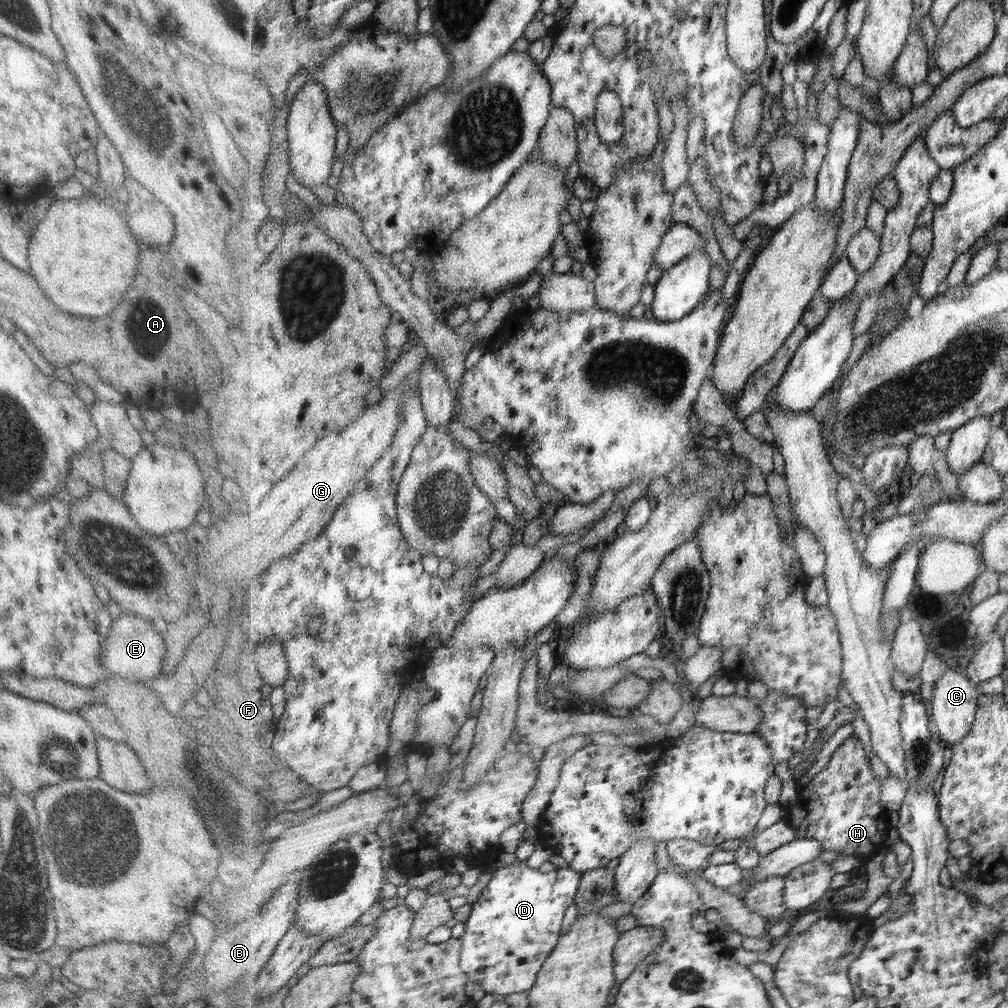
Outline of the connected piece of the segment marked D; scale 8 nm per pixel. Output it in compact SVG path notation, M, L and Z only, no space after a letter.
M517 860L512 865L492 871L492 877L478 900L472 904L466 929L462 940L462 971L470 976L486 993L510 995L517 992L528 992L537 982L538 972L542 970L549 955L561 940L561 928L567 908L576 900L582 873L572 868L555 869L543 873L538 869L527 867L525 860Z

